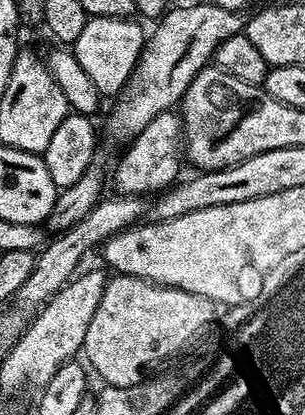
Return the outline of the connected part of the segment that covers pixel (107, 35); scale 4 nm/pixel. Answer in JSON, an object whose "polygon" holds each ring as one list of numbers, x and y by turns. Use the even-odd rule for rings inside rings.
{"polygon":[[92,17,87,20,85,31,81,31,81,36,74,43,73,52,77,63,81,63,104,98,122,94,131,72,135,70,145,44,145,29,143,33,138,23,138,20,125,17]]}

